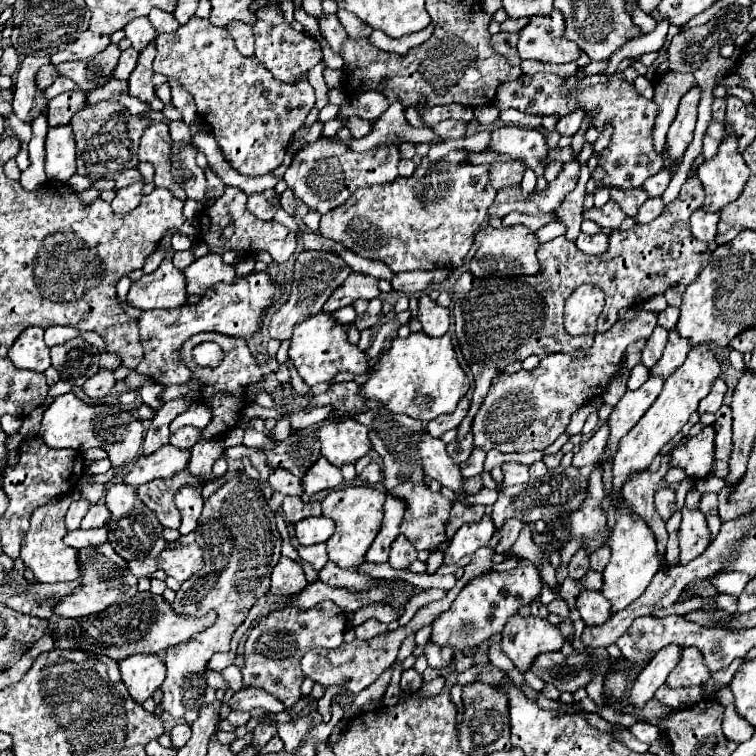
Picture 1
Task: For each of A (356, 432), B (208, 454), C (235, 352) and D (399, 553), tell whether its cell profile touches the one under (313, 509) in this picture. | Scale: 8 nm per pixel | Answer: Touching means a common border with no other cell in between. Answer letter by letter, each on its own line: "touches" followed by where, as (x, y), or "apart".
A: apart
B: apart
C: apart
D: apart

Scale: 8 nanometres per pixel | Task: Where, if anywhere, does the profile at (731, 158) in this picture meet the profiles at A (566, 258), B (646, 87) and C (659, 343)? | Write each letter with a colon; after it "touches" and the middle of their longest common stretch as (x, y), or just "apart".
A: touches (702, 187)
B: apart
C: apart

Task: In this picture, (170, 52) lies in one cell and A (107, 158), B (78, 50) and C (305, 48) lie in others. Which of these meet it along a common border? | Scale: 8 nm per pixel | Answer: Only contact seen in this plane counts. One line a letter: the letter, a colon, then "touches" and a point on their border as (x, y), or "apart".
A: apart
B: apart
C: touches (274, 74)

